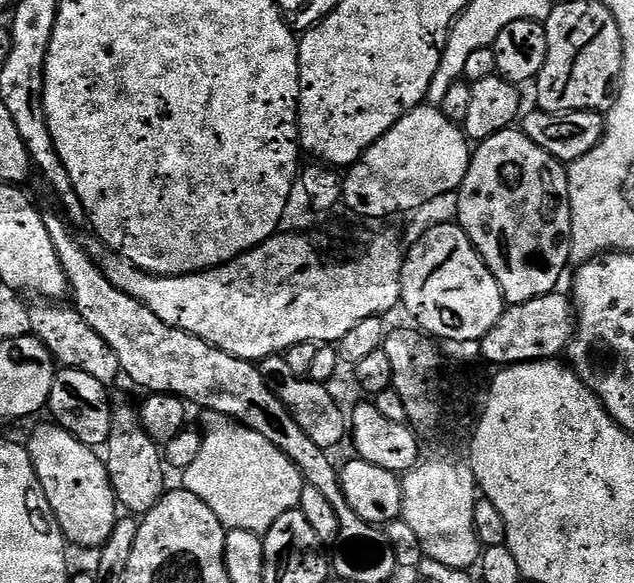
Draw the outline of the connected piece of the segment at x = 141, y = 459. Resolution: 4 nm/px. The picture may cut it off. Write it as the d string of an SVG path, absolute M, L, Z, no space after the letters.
M117 407L112 414L113 427L103 448L105 468L118 504L124 510L126 507L130 516L144 517L167 490L167 467L163 462L163 451L142 427L138 412L134 408L132 411L129 407Z

